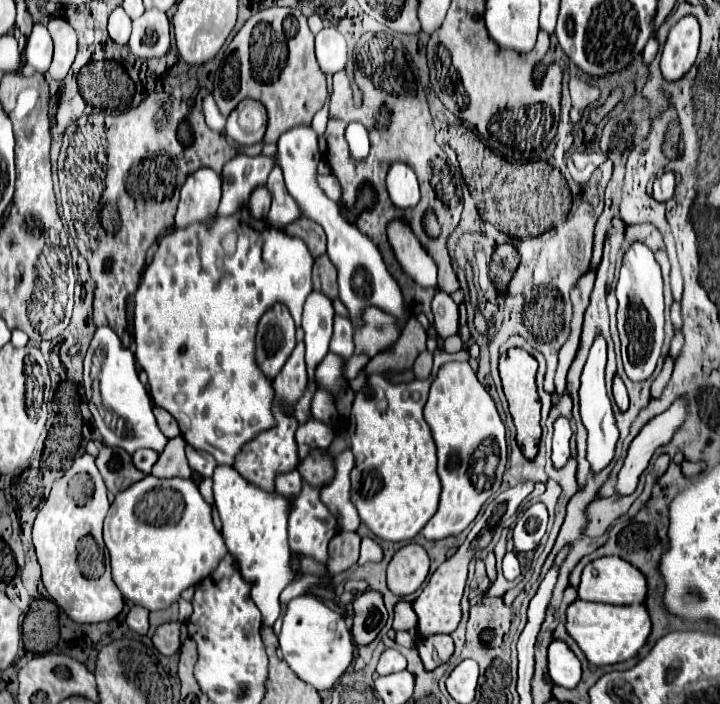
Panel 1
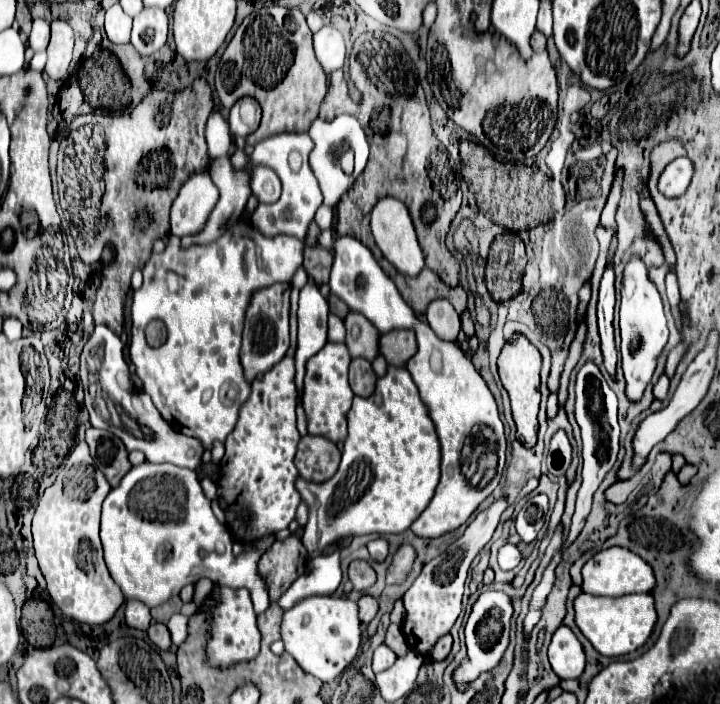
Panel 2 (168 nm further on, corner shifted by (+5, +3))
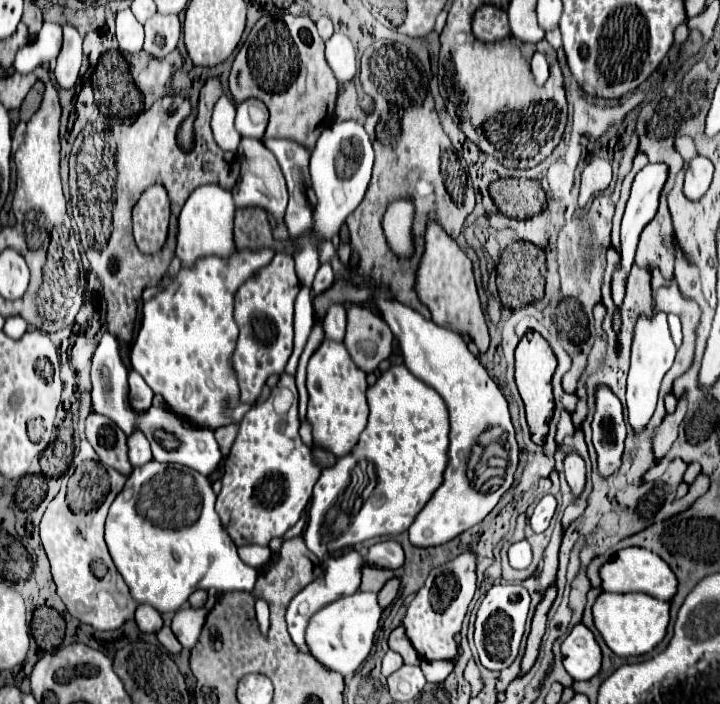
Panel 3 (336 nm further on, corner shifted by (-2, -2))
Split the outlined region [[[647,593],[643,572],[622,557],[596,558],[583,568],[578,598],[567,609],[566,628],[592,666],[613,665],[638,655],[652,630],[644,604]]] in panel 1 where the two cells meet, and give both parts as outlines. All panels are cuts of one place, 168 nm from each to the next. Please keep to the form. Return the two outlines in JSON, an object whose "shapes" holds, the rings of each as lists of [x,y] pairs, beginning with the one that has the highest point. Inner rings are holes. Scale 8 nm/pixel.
{"shapes":[[[[604,556],[594,559],[583,568],[578,588],[582,601],[615,605],[644,604],[648,593],[645,575],[622,557]]],[[[577,598],[568,606],[566,614],[567,632],[578,643],[592,666],[604,667],[636,657],[652,630],[645,604],[615,605]]]]}

